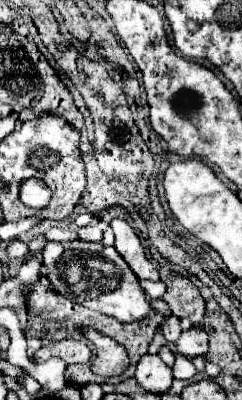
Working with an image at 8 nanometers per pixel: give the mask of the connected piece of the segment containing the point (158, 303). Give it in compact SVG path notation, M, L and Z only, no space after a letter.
M163 297L149 299L149 303L151 303L149 315L145 319L139 319L133 323L121 323L109 315L103 315L105 321L101 319L101 327L97 331L101 331L103 335L109 335L117 343L121 343L129 353L130 364L120 376L101 377L95 375L92 382L117 384L127 378L134 377L139 357L147 353L147 347L155 335L155 329L165 321L167 315L171 315L171 309Z

